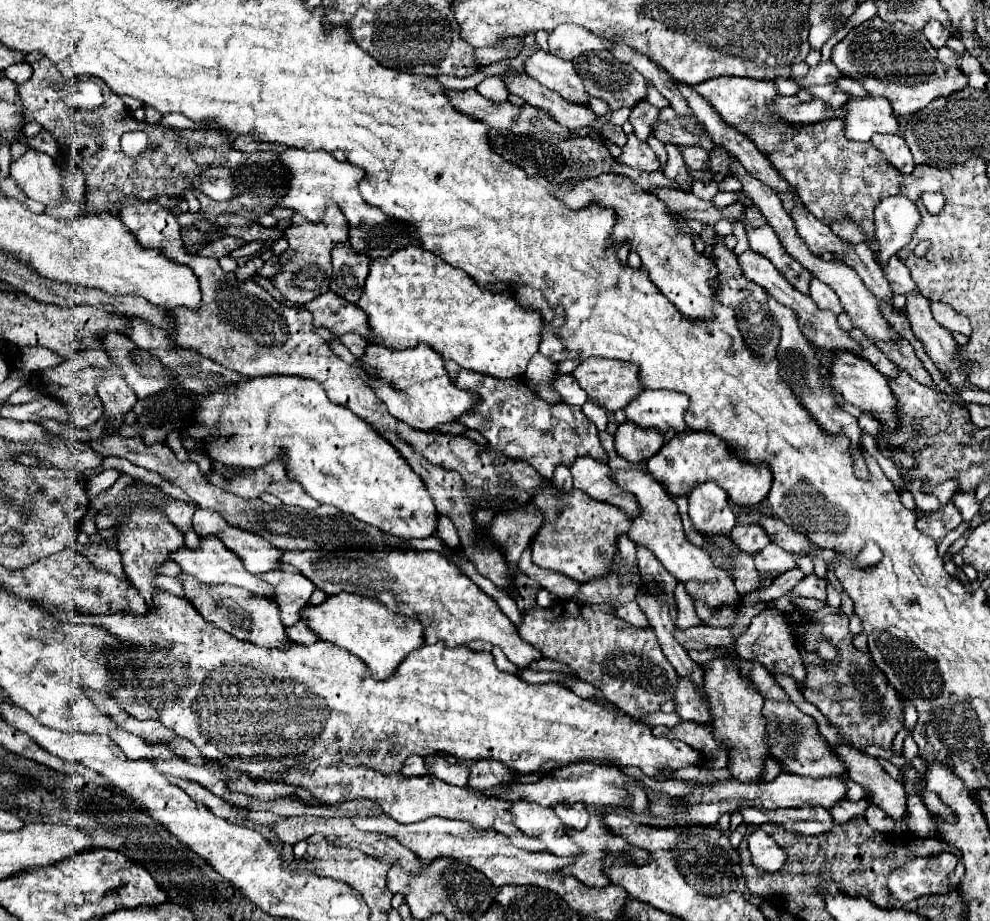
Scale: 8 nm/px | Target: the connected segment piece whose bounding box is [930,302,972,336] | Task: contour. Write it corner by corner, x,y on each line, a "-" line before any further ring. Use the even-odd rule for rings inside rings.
932,302
930,310
932,310
934,318
938,320
938,324
942,324
944,328
956,330
956,332
962,332
962,334
970,336
972,328
970,328
970,322
968,322
966,316
962,316
962,314
954,312
950,306
944,306
944,304
938,304
938,302

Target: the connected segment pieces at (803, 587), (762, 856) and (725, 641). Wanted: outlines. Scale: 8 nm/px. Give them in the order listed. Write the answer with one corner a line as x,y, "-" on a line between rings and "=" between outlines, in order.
804,576
792,590
794,596
804,596
804,598
816,598
816,600
826,600
826,580
818,576
=
756,830
750,834
748,850
752,854
752,864
768,872
780,870
786,862
786,852
764,830
=
694,626
688,630
676,630
674,638
682,644
684,650
710,650
714,646
728,646
732,642
732,632
728,628
712,628
712,626

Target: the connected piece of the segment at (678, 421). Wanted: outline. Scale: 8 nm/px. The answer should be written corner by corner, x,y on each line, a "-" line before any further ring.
644,390
626,408
626,418
642,428
656,428
660,434
674,428
676,432
686,430
684,414
690,398
686,394
670,390

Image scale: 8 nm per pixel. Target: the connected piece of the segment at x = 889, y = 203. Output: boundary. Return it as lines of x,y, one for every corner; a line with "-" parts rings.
890,196
876,206
874,220
880,244
878,256
886,262
912,240
912,232
920,224
920,212
906,196

